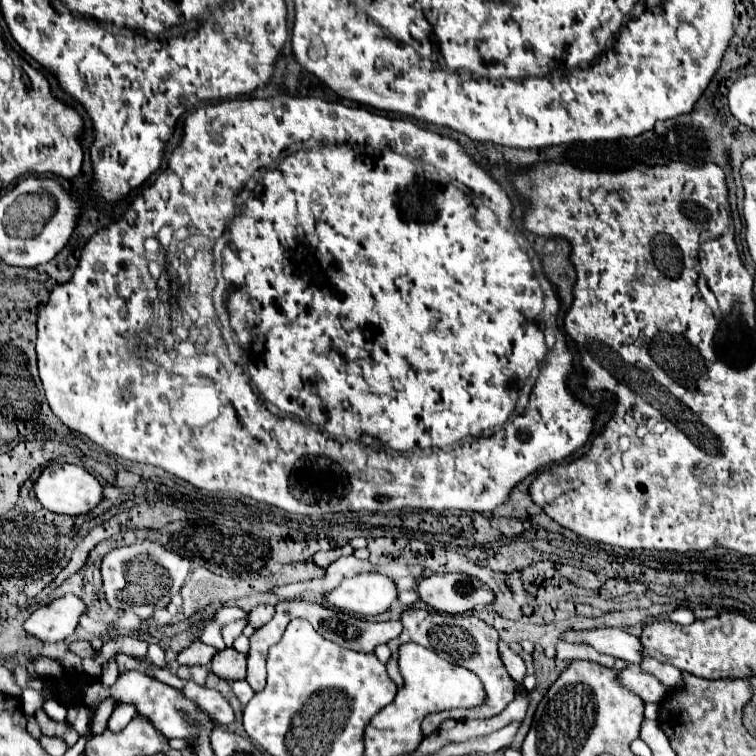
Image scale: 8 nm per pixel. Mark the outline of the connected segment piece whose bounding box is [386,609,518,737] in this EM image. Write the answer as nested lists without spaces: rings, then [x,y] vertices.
[[[408,609],[408,611],[402,613],[400,621],[404,625],[404,631],[402,631],[400,637],[396,637],[388,643],[388,647],[392,651],[392,657],[386,663],[388,675],[394,683],[398,683],[398,687],[402,683],[400,673],[398,673],[398,647],[400,647],[400,643],[412,641],[412,643],[418,643],[418,645],[424,645],[424,647],[436,651],[442,659],[448,659],[450,663],[458,663],[458,665],[474,671],[480,677],[480,681],[484,683],[484,689],[486,689],[486,695],[488,695],[488,703],[484,707],[456,709],[456,711],[448,711],[448,713],[428,715],[424,719],[424,725],[422,725],[424,737],[434,733],[444,719],[456,719],[456,721],[462,721],[462,719],[490,719],[490,717],[498,715],[500,711],[504,711],[506,705],[516,697],[518,683],[508,675],[508,671],[504,669],[504,665],[498,657],[498,633],[496,633],[494,627],[486,625],[482,619],[466,617],[466,615],[448,615],[448,613],[426,611],[426,609]]]

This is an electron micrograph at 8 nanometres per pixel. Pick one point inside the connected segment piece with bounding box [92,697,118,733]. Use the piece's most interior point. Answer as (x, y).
(109, 704)

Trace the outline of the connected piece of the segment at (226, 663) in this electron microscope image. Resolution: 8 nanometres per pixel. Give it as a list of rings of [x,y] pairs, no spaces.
[[[226,647],[214,655],[210,669],[226,681],[238,681],[238,679],[246,679],[246,663],[248,663],[246,655],[238,653],[232,647]]]

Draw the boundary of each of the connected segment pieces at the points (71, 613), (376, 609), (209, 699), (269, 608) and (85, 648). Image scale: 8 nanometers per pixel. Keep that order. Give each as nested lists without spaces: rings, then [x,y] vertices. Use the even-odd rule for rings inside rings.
[[[64,595],[38,607],[24,623],[24,629],[42,641],[62,641],[74,635],[78,619],[86,613],[86,603],[76,595]]]
[[[364,573],[348,577],[332,589],[326,595],[326,607],[370,617],[384,613],[396,601],[396,595],[398,591],[392,579],[380,573]]]
[[[186,681],[182,691],[184,691],[184,695],[188,695],[188,699],[192,699],[196,705],[200,705],[204,711],[208,711],[212,715],[212,719],[216,719],[216,723],[220,723],[220,727],[230,727],[236,721],[236,713],[232,709],[232,705],[224,699],[224,695],[220,691],[196,685],[192,681]]]
[[[259,605],[249,612],[249,624],[255,629],[260,628],[272,619],[274,613],[275,607],[273,605]]]
[[[76,641],[76,643],[72,643],[72,645],[70,645],[70,651],[76,653],[78,657],[82,657],[82,659],[86,659],[86,657],[94,659],[94,657],[98,655],[98,651],[96,651],[88,641]]]

